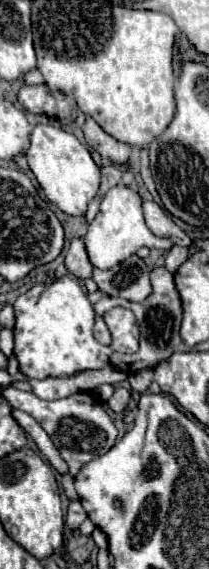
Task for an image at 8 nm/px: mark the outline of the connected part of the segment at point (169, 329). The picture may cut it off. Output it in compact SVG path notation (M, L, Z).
M155 267L151 271L151 285L153 285L153 293L143 301L143 303L131 303L127 299L119 299L119 297L111 297L111 295L103 295L97 303L95 303L95 311L101 315L117 305L121 307L129 307L137 321L139 321L139 331L141 331L141 341L139 341L139 351L131 353L131 355L123 355L123 353L113 353L111 365L125 371L125 373L135 373L139 369L147 369L147 367L155 367L159 361L167 359L171 353L175 351L191 351L179 337L179 325L181 325L181 297L175 289L175 281L173 281L173 273L169 273L165 267Z

